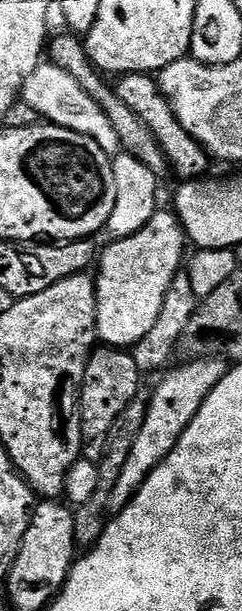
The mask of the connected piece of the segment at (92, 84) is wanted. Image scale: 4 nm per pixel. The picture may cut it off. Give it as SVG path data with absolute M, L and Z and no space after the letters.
M64 34L52 37L47 44L47 56L52 63L59 65L63 70L67 70L67 74L71 74L84 92L96 102L103 110L111 126L115 129L115 134L119 135L122 149L139 159L145 164L151 172L158 178L164 177L164 173L169 170L168 160L165 151L158 144L158 140L154 136L154 132L150 129L143 118L135 114L133 110L121 98L119 98L116 89L107 84L103 79L102 73L91 63L89 55L86 54L85 45L76 35Z

